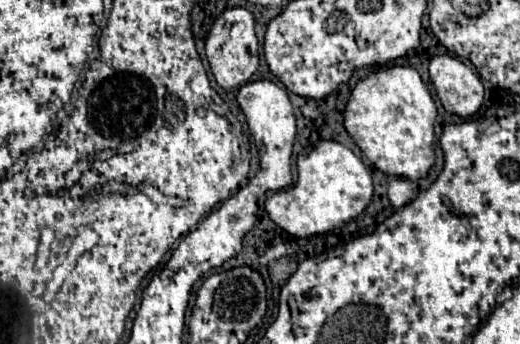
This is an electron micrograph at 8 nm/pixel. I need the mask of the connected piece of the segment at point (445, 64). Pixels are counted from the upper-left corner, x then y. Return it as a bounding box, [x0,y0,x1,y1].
[429,56,483,116]

